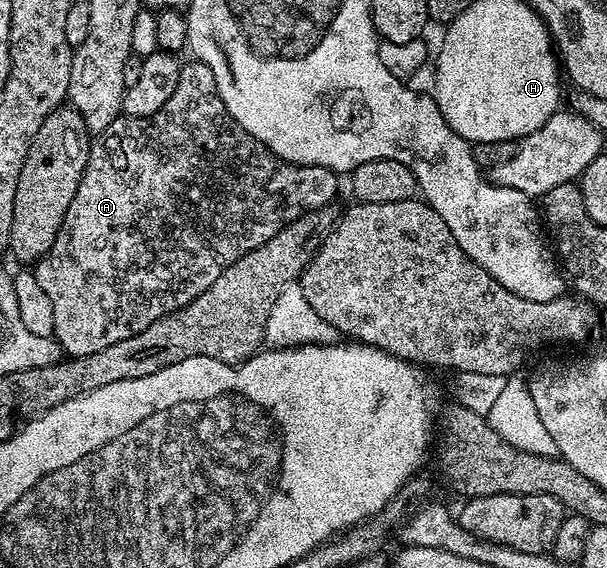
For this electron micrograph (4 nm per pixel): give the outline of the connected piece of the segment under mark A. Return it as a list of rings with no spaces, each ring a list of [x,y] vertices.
[[[185,60],[181,64],[174,93],[170,95],[170,99],[166,99],[163,107],[154,111],[154,115],[121,115],[91,142],[86,171],[78,183],[74,199],[70,199],[70,207],[66,211],[66,219],[62,219],[62,227],[58,231],[54,247],[50,247],[50,251],[34,265],[38,284],[42,286],[42,291],[46,291],[50,303],[54,303],[52,337],[68,357],[81,357],[94,355],[94,351],[102,351],[102,347],[114,347],[114,343],[122,343],[122,339],[130,339],[130,335],[146,331],[146,327],[162,319],[162,315],[181,309],[183,305],[202,295],[202,291],[206,291],[206,287],[210,287],[210,283],[214,283],[214,279],[218,279],[218,275],[222,275],[226,267],[230,267],[254,247],[266,243],[284,225],[306,213],[331,206],[331,201],[336,197],[336,181],[338,174],[332,169],[317,165],[295,165],[271,153],[263,143],[254,139],[254,135],[250,135],[233,119],[230,111],[226,111],[226,103],[222,103],[222,95],[218,95],[218,87],[214,83],[214,71],[210,71],[210,67],[206,67],[206,63],[201,61]]]

